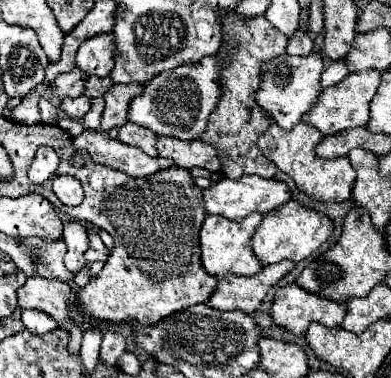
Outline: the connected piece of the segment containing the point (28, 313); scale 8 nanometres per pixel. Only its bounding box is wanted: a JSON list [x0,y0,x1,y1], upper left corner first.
[21,310,57,336]

